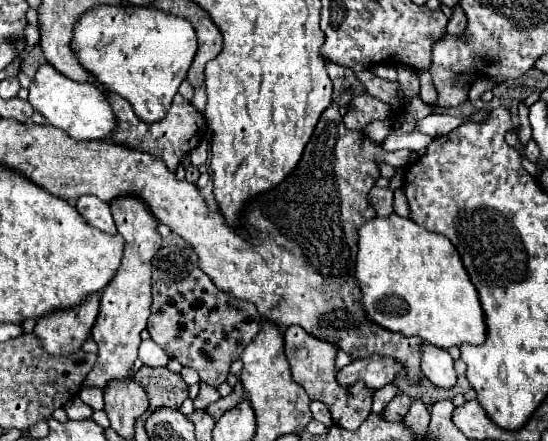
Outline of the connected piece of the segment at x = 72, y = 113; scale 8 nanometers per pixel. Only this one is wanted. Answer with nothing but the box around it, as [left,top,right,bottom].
[29,63,115,139]

